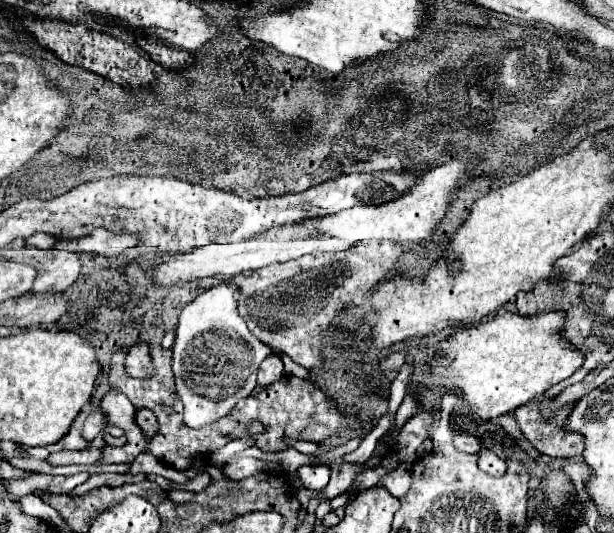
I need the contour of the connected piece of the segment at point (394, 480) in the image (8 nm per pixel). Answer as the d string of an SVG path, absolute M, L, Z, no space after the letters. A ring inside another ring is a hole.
M400 464L396 470L392 470L386 476L382 476L378 480L378 486L388 490L396 498L404 496L408 492L408 486L410 486L410 466L408 464Z

